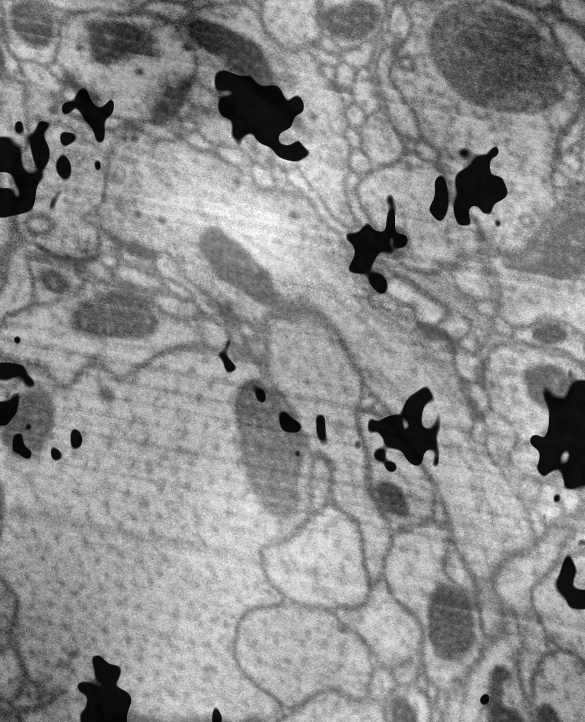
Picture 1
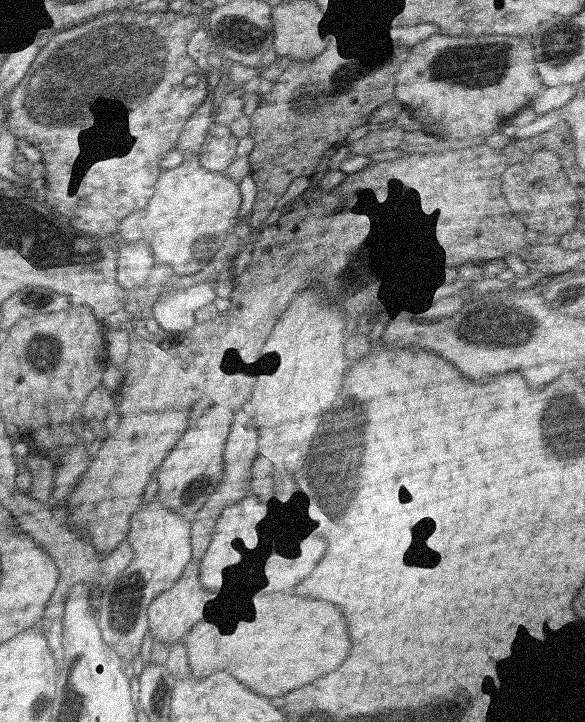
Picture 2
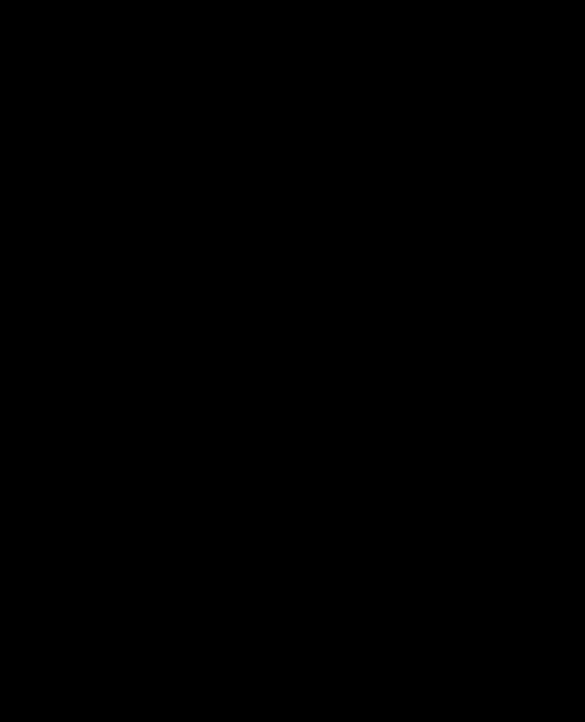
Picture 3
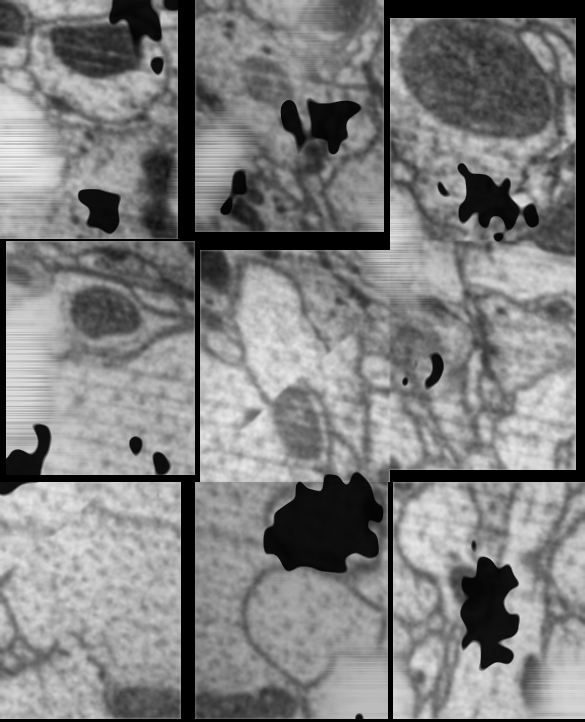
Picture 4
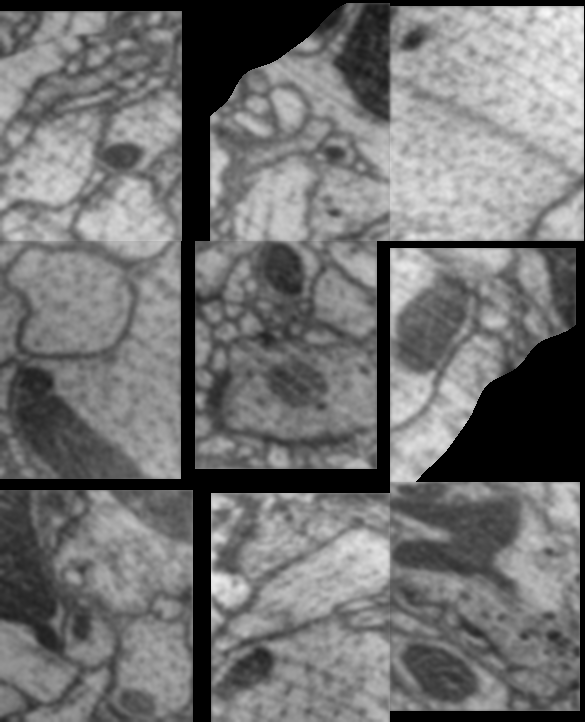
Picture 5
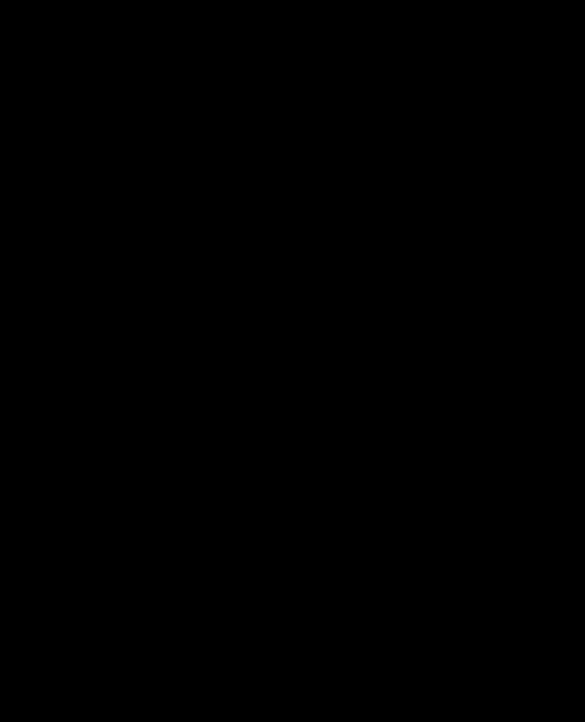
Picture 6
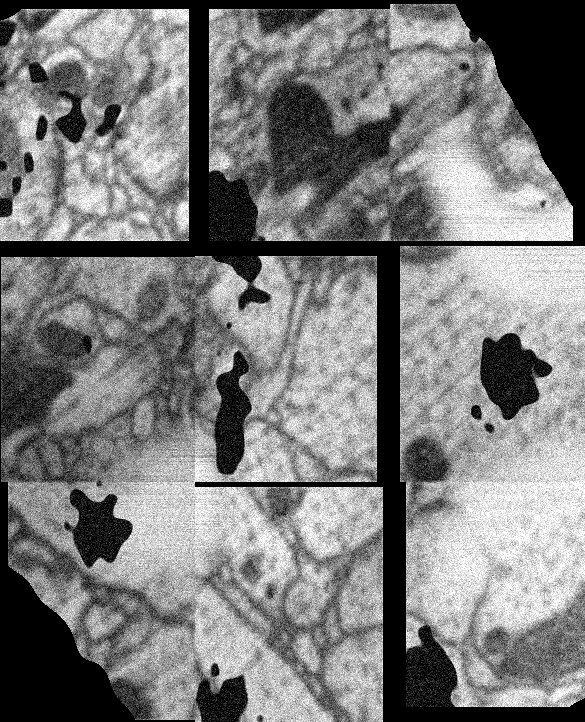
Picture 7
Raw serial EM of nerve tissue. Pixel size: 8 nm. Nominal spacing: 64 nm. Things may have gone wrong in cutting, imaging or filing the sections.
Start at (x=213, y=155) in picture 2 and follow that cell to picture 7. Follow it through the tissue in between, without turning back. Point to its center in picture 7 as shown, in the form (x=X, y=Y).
(x=86, y=197)

